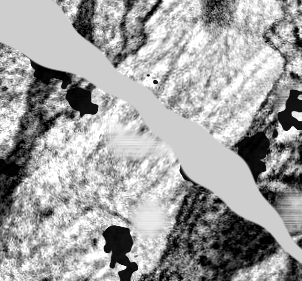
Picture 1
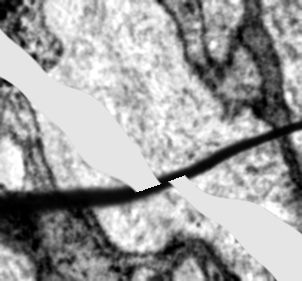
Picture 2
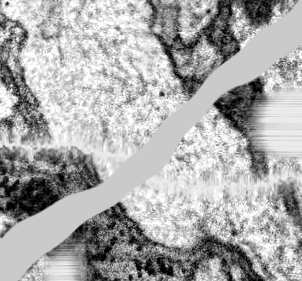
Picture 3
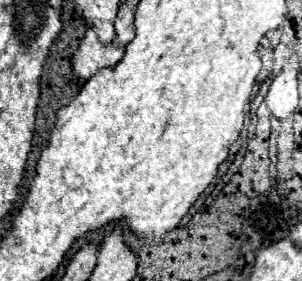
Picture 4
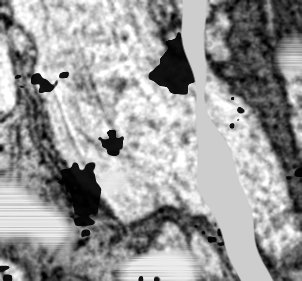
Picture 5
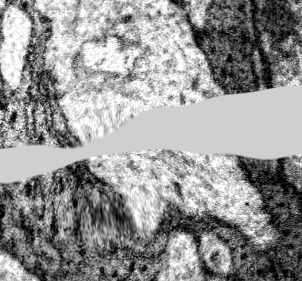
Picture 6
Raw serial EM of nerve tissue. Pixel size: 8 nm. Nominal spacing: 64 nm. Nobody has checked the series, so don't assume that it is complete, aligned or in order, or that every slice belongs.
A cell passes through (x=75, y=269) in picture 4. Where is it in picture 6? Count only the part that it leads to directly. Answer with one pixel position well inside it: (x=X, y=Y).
(x=218, y=256)

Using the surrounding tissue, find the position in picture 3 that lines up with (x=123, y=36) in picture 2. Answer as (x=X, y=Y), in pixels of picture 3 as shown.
(x=92, y=17)

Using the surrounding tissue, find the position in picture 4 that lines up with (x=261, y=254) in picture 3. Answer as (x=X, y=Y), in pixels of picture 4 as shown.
(x=56, y=248)

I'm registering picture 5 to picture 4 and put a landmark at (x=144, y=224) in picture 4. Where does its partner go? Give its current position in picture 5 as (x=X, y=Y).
(x=146, y=223)

